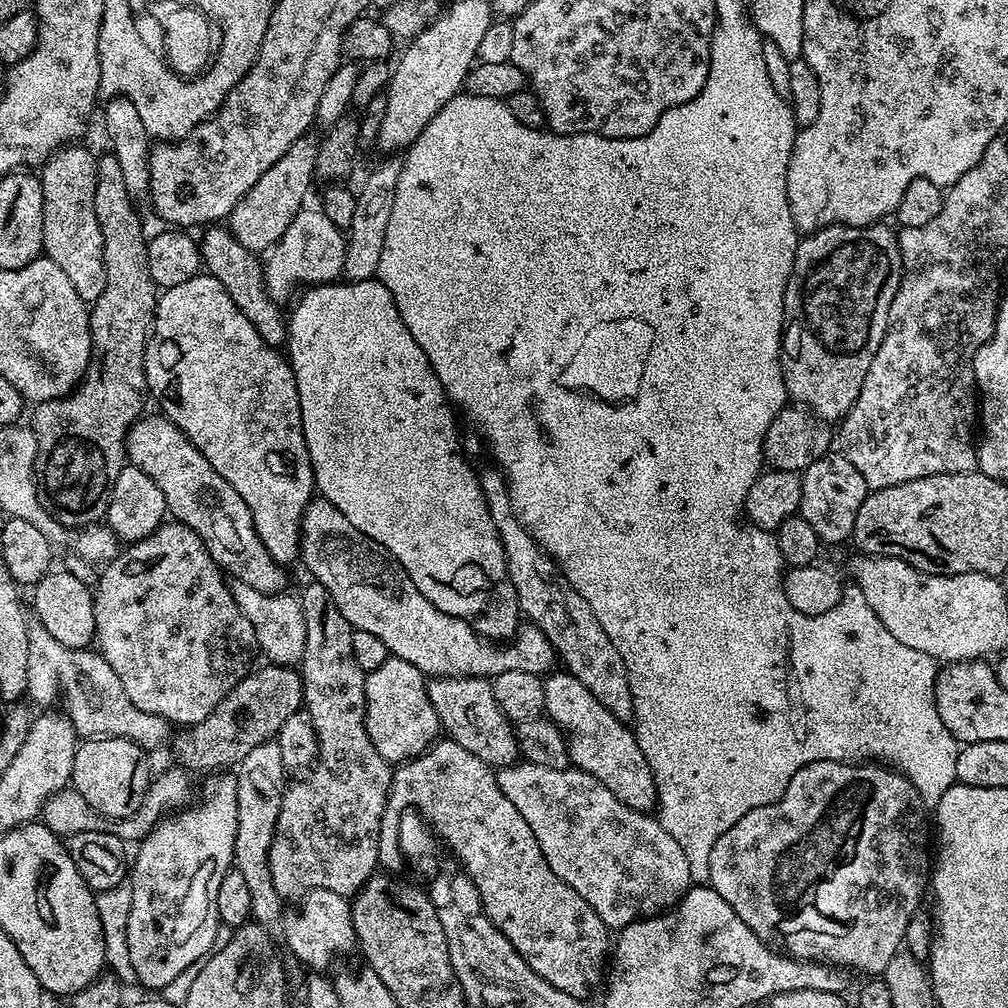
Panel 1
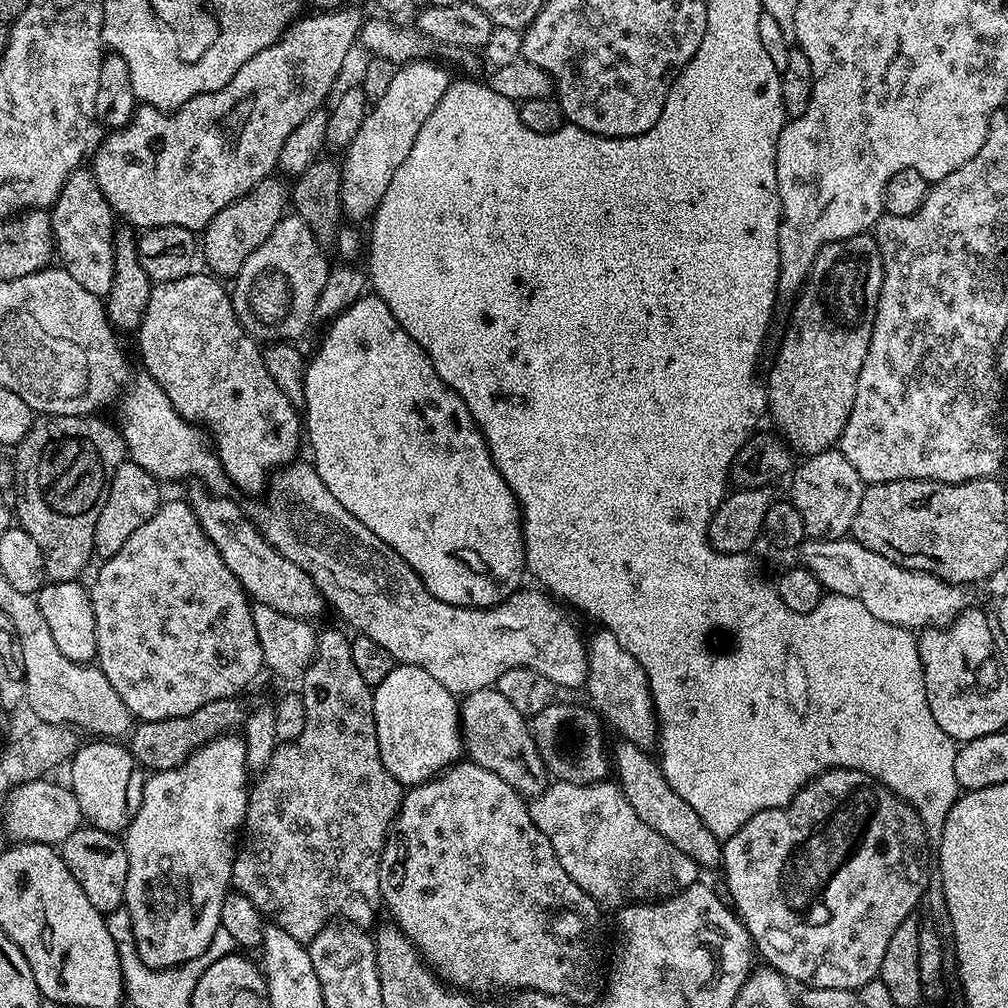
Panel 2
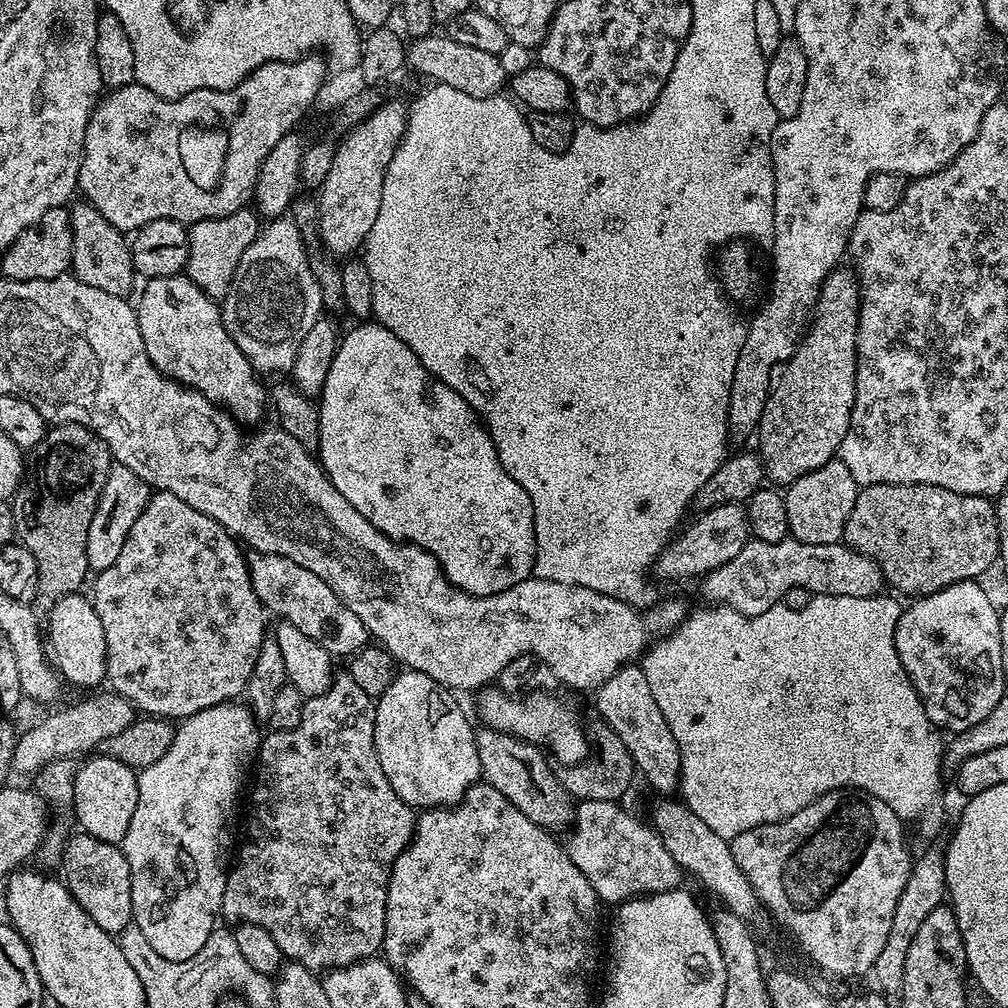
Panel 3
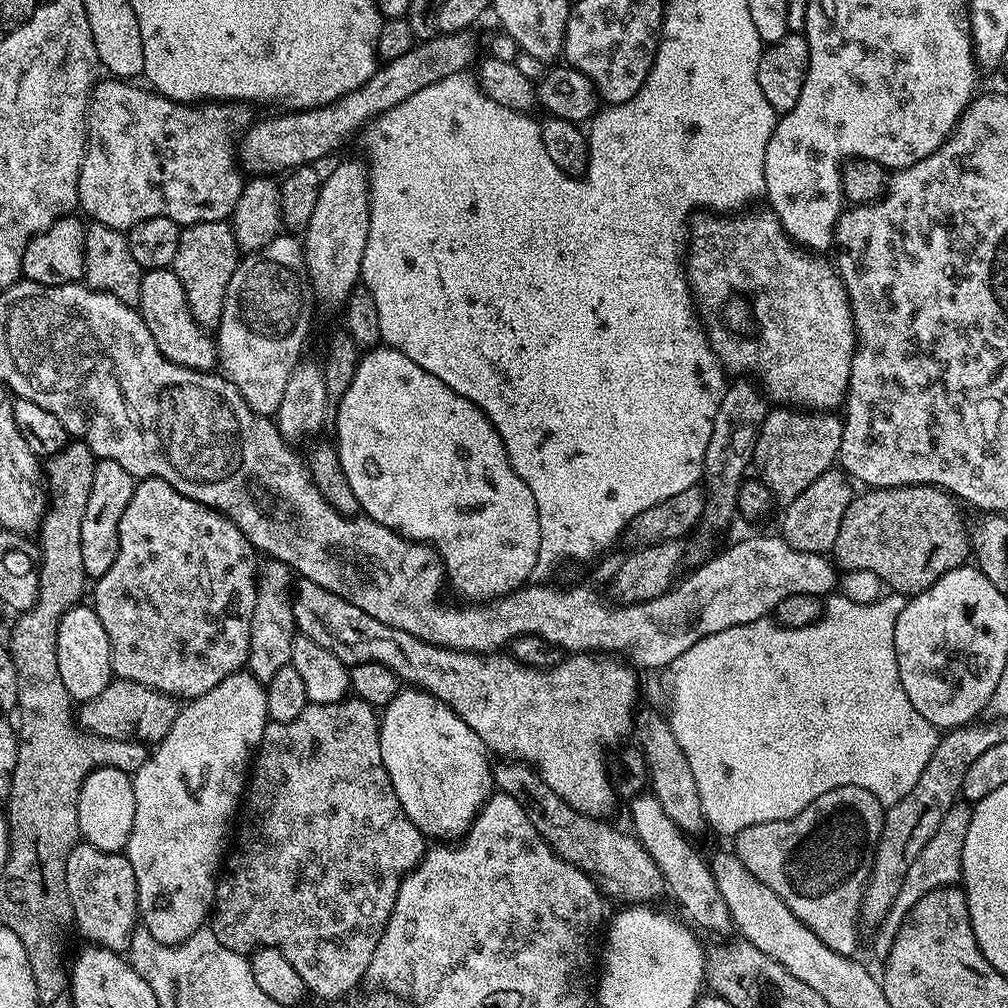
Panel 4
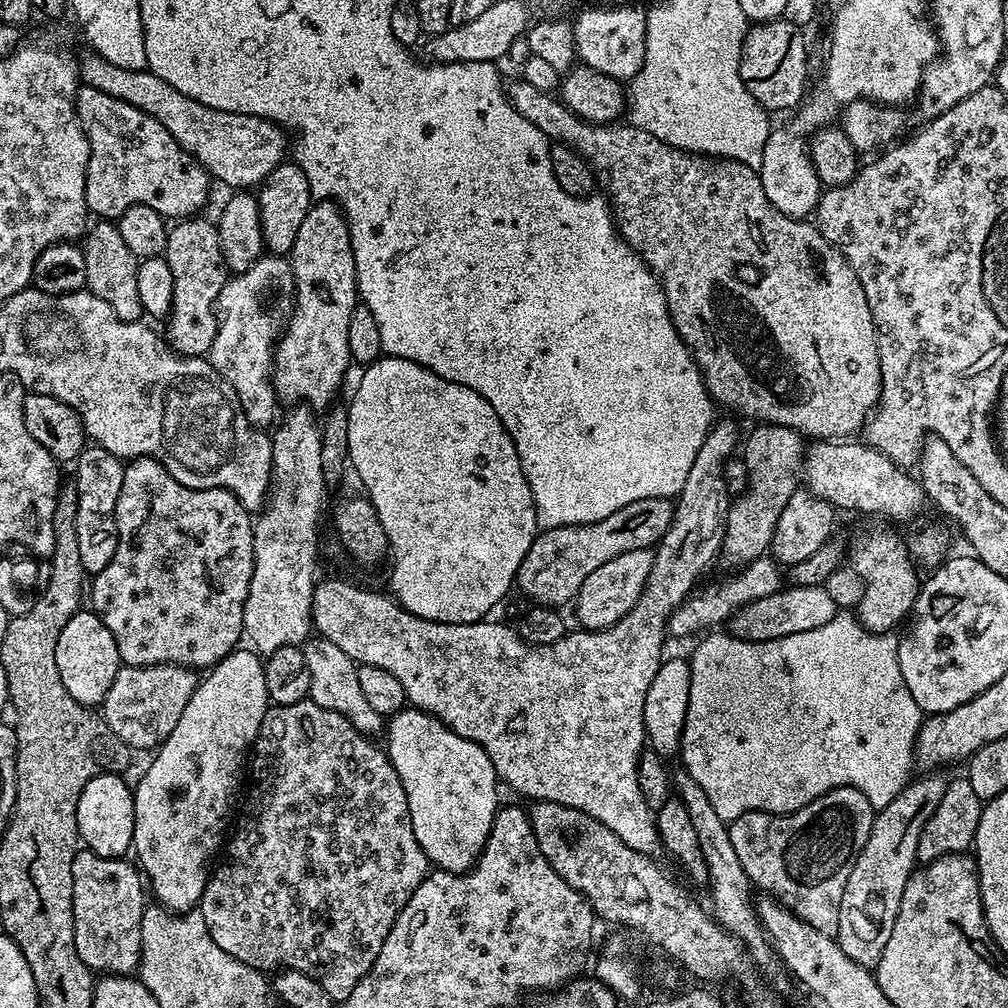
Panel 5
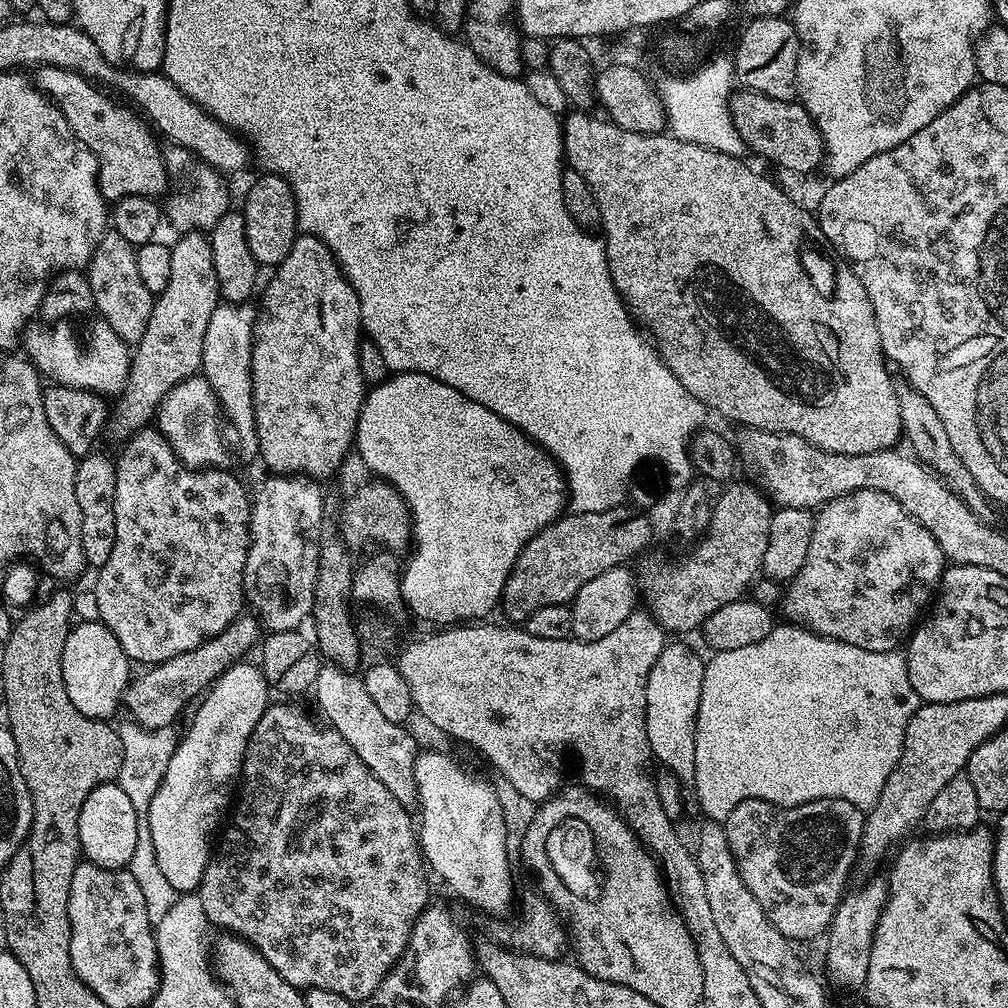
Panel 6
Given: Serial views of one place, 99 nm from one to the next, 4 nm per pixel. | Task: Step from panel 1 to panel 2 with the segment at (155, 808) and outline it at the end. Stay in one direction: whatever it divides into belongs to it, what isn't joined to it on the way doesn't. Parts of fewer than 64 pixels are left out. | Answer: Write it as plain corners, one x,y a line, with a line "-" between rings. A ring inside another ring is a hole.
50,778
29,781
9,792
5,799
4,824
16,842
58,846
83,825
84,819
77,796
71,787
50,781

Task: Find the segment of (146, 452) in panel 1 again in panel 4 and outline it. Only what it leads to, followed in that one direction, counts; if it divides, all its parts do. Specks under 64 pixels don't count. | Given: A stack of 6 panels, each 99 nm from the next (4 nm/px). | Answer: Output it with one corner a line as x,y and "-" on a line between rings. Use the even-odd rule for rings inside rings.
300,578
295,581
292,597
292,613
296,619
296,630
299,635
318,642
330,654
334,654
343,664
353,665
358,662
382,662
382,666
390,666
395,670
398,658
406,658
403,683
408,686
423,688
431,696
434,690
442,694
442,682
446,682
446,670
460,670
478,658
478,652
459,652
453,648
439,648
436,644
426,642
414,634
406,634
406,630
398,630
394,626
386,626
386,622
378,622
378,618
370,618
366,610
358,610
354,602
318,586
314,582

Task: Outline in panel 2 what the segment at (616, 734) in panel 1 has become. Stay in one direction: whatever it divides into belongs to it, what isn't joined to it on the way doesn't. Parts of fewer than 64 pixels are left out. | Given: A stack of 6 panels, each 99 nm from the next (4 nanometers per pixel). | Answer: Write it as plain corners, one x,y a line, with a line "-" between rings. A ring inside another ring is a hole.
617,739
610,748
610,764
614,769
615,783
619,784
626,802
634,809
634,814
654,830
654,834
662,834
666,842
678,846
682,854
686,854
701,869
712,868
721,863
722,844
721,841
713,835
710,829
694,814
694,810
666,782
664,771
660,769
659,763
652,760
645,749
634,746
634,742
626,742

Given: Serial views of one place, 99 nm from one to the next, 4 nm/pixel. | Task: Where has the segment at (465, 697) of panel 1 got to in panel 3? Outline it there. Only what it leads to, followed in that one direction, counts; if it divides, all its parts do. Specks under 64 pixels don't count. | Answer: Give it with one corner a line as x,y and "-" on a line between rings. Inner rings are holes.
487,726
481,729
476,732
476,745
483,783
493,784
502,795
510,798
510,802
514,802
514,806
518,806
518,810
522,810
522,814
526,814
526,818
530,818
530,822
540,828
557,830
563,824
564,827
571,825
574,798
562,786
559,775
555,771
552,773
553,765
549,757
537,745
520,740
508,732
497,732
495,728

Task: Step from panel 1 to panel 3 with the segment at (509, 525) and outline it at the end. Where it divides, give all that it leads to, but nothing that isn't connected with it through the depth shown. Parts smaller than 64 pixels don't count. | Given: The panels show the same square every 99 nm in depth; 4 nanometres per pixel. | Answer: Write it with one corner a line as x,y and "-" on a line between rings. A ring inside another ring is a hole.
639,663
626,664
595,689
596,708
605,724
609,724
622,738
626,750
630,750
632,760
636,763
639,775
650,787
660,794
672,794
681,787
680,771
682,758
678,750
678,742
674,742
674,734
666,722
666,714
658,710
658,702
654,702
654,690
650,690
650,682
646,682
646,674

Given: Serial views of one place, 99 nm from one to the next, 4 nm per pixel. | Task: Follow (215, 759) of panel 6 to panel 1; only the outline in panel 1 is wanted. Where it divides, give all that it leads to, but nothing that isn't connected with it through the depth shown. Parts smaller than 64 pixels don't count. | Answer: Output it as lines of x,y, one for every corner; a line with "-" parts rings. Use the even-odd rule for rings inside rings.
220,770
209,776
212,777
204,784
205,800
201,804
194,805
195,803
193,803
191,806
185,807
175,814
169,814
163,817
160,823
143,840
139,841
137,848
140,849
137,850
136,856
134,852
134,859
130,864
132,905
130,906
130,914
128,915
128,949
130,950
130,966
134,966
134,974
136,975
135,983
137,985
141,984
144,988
162,990
170,982
174,982
174,978
178,978
178,974
182,974
182,970
199,965
212,951
212,943
214,942
216,925
218,923
218,917
216,915
218,882
222,882
222,878
233,867
236,858
234,854
234,838
238,830
238,802
236,801
235,775

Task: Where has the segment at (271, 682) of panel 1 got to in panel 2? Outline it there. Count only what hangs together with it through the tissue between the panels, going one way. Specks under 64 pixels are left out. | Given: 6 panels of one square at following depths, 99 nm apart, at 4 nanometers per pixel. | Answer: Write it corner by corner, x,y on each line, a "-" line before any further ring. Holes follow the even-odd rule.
239,699
210,702
189,716
178,718
162,718
161,720
145,720
133,727
126,740
126,747
132,757
140,763
140,767
149,773
174,770
190,758
203,744
209,744
214,738
232,734
243,725
246,719
246,708
240,705

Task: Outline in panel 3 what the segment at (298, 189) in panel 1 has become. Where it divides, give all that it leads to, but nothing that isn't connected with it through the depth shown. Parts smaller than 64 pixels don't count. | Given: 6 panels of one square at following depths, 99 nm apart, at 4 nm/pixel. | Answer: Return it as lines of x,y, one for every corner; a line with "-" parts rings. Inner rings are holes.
245,206
229,216
219,216
209,220
199,220
188,228
190,254
186,274
199,286
210,299
220,302
230,290
234,282
234,274
238,270
238,262
242,262
242,254
260,235
262,220
251,207

